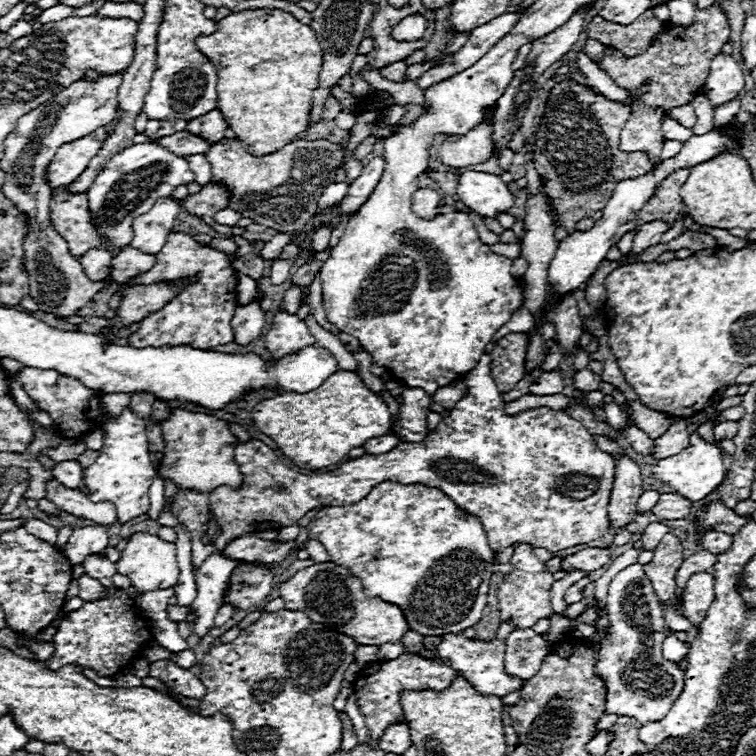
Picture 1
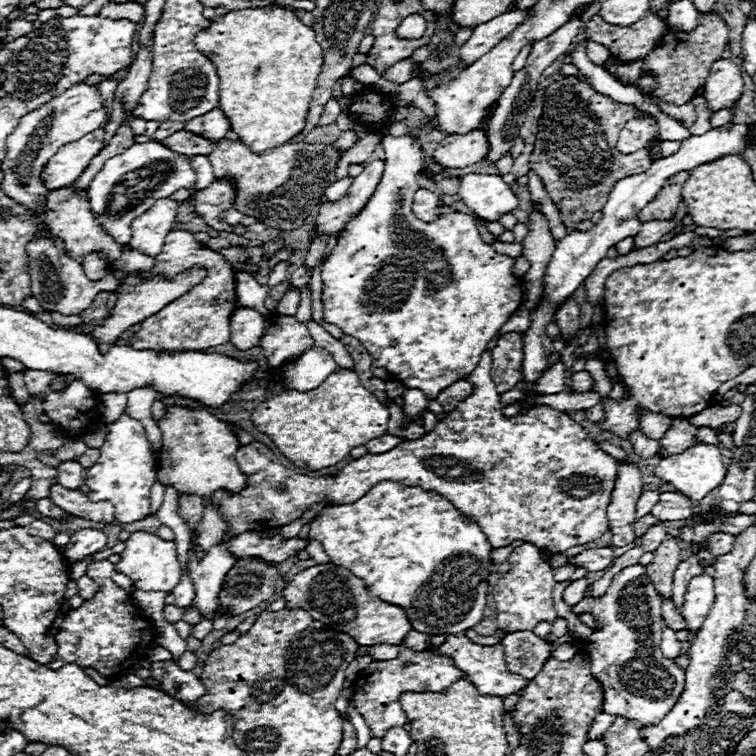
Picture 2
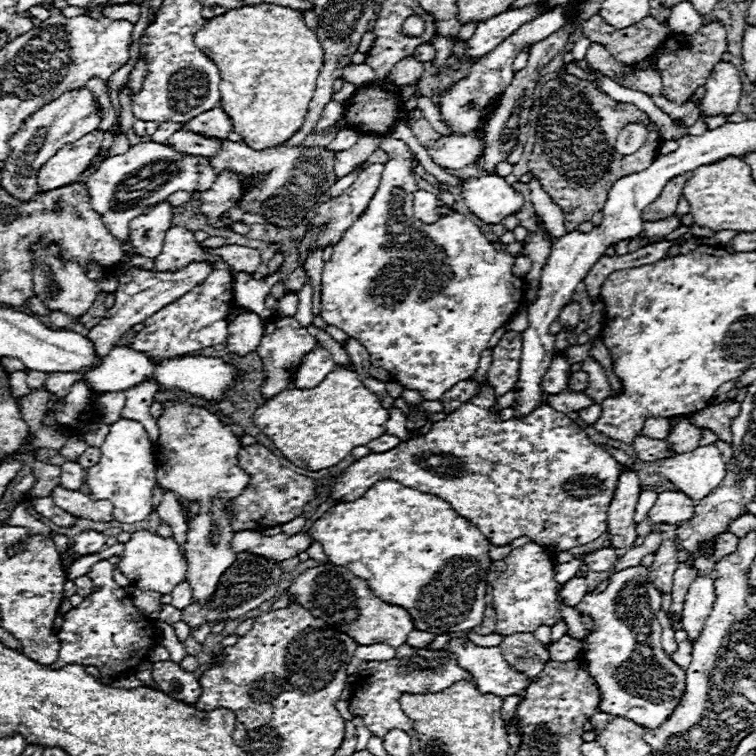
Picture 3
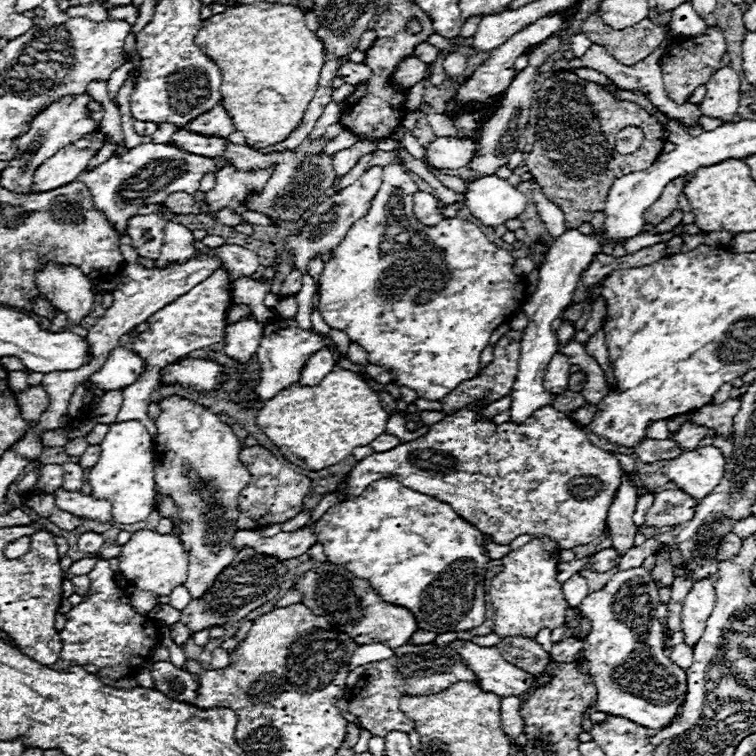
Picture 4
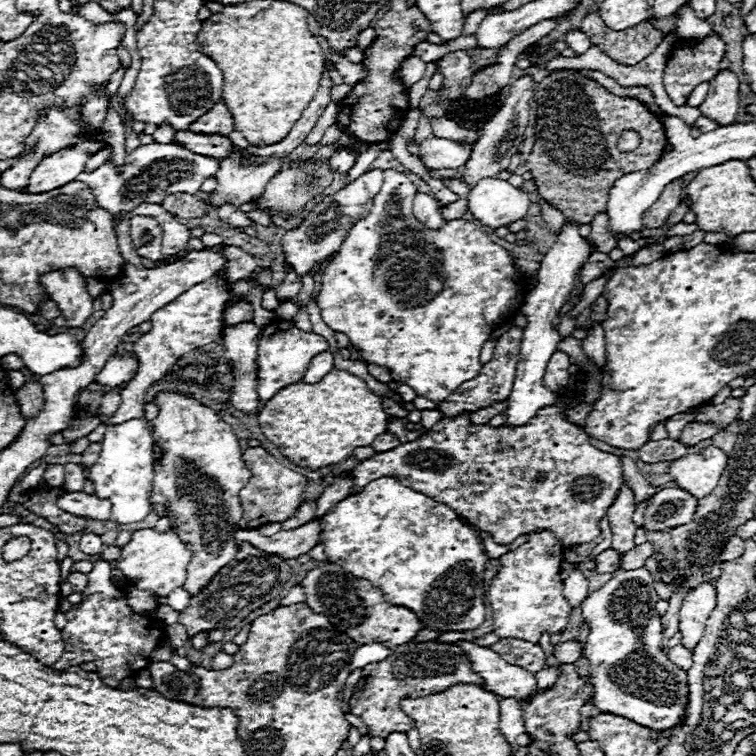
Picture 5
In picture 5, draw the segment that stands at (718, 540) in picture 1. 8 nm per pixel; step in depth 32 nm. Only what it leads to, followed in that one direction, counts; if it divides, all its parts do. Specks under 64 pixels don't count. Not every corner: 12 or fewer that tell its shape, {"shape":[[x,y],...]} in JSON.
{"shape":[[732,536],[720,560],[736,560],[744,552],[744,540]]}

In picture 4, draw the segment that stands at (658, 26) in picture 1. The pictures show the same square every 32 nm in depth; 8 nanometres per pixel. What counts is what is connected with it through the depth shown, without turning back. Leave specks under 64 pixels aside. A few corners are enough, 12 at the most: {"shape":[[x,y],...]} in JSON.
{"shape":[[596,12],[582,22],[592,44],[636,64],[668,34],[650,18],[614,30]]}

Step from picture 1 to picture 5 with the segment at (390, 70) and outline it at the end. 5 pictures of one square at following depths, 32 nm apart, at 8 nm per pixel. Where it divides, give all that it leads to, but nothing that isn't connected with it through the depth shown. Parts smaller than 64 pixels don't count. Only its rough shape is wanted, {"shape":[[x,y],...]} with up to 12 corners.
{"shape":[[410,56],[400,66],[400,80],[410,88],[424,76],[426,64]]}

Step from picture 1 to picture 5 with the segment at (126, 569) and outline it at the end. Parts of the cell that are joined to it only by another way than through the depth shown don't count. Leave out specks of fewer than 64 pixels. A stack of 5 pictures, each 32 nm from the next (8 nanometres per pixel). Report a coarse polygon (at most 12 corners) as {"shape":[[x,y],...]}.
{"shape":[[134,530],[118,568],[156,596],[182,588],[192,548]]}

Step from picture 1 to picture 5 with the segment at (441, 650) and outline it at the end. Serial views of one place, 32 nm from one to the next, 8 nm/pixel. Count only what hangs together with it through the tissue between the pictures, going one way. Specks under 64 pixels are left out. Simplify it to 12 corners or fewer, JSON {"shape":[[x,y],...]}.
{"shape":[[472,642],[470,656],[484,688],[500,698],[530,700],[536,676]]}

